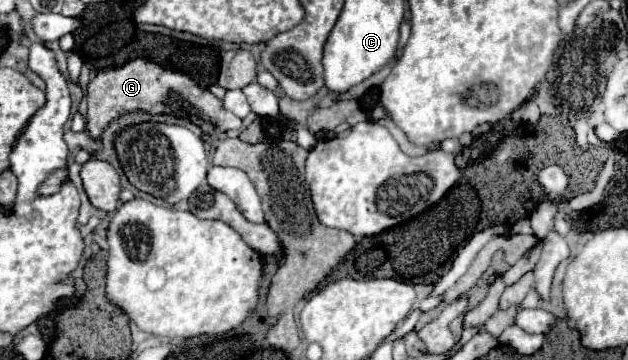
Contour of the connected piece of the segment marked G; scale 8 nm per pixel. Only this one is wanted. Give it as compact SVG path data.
M144 58L132 60L132 62L128 62L120 68L108 68L108 70L98 72L90 80L86 100L88 100L86 130L94 140L100 138L102 130L106 128L106 124L112 118L116 118L124 112L136 110L136 108L148 110L152 114L162 112L162 114L184 116L208 134L218 134L218 132L226 132L226 130L242 130L244 128L240 118L236 118L232 112L228 112L214 94L210 94L208 90L194 84L186 74L164 70L162 66L158 66L154 62L148 62Z

